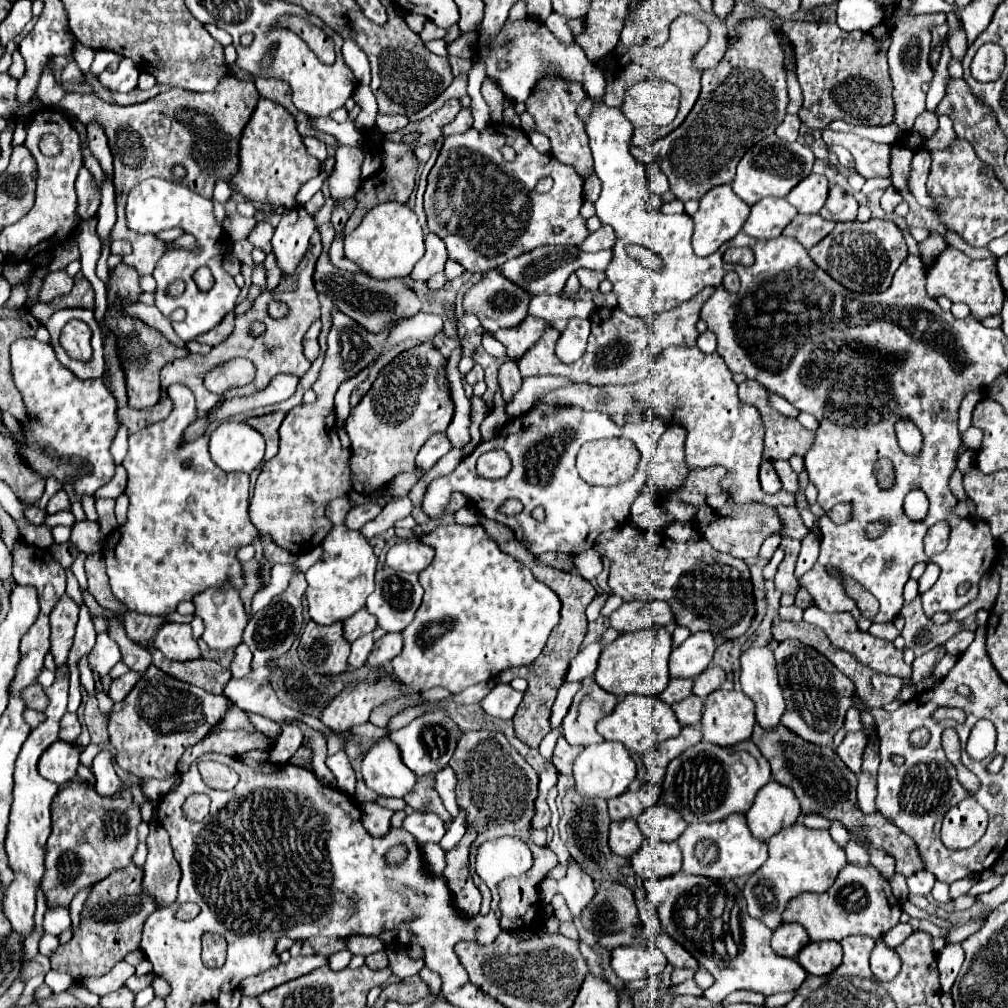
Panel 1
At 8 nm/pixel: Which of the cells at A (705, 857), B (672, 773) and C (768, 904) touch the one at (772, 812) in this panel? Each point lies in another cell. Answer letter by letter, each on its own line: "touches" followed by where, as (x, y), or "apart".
A: touches (751, 832)
B: touches (756, 795)
C: touches (779, 830)

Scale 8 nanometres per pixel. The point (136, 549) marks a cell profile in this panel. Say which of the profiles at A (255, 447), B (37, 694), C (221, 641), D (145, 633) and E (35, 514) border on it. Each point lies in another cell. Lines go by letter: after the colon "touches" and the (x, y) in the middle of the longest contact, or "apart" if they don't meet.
A: touches (217, 464)
B: apart
C: touches (217, 589)
D: touches (144, 614)
E: apart

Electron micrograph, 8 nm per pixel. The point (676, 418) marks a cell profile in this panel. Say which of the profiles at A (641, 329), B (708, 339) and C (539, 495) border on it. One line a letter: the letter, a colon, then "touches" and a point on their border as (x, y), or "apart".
A: touches (605, 384)
B: touches (704, 352)
C: touches (587, 410)

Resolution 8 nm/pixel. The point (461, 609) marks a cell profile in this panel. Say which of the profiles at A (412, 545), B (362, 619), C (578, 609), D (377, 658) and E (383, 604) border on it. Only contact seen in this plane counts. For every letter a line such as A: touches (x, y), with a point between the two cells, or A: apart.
A: touches (434, 553)
B: apart
C: touches (538, 580)
D: touches (401, 648)
E: touches (420, 603)

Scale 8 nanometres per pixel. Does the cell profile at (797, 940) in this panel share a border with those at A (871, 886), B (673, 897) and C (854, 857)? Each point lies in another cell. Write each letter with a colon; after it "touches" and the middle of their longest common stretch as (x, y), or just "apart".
A: touches (799, 924)
B: touches (774, 950)
C: apart

